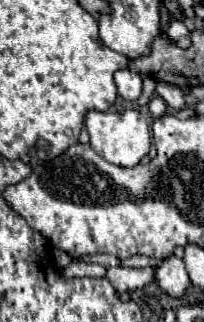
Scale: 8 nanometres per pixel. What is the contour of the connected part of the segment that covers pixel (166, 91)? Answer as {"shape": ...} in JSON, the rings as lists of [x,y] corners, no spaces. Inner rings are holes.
{"shape":[[[155,82],[155,90],[161,98],[165,98],[165,102],[173,110],[179,110],[179,108],[185,106],[185,96],[181,94],[181,88],[177,88],[173,84],[165,84],[165,82]]]}

